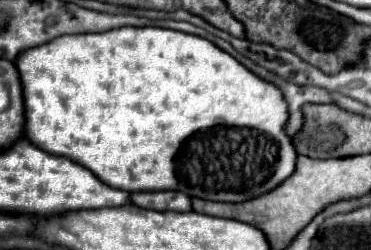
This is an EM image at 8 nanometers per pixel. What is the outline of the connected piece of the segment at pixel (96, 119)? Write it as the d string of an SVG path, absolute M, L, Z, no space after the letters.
M114 28L100 34L72 34L72 36L60 36L48 44L42 44L40 48L32 48L32 52L24 52L24 56L18 56L16 66L20 70L22 88L24 88L24 104L26 104L26 138L56 156L68 156L70 160L76 160L78 164L84 164L88 170L92 170L104 184L112 188L120 188L126 192L158 192L158 190L182 190L192 198L204 198L214 202L244 202L258 198L276 186L280 186L286 178L292 176L296 170L296 158L298 152L286 134L286 122L288 122L288 102L284 100L282 90L268 82L258 78L254 72L250 72L246 66L242 66L236 58L232 58L228 52L220 50L216 44L212 44L206 38L166 30L166 28Z

